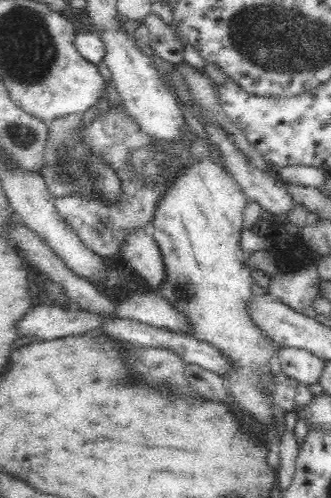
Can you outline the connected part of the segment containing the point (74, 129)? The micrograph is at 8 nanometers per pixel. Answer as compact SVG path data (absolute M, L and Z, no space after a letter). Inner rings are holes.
M66 114L48 122L48 138L42 156L44 166L40 174L48 190L56 198L80 195L90 199L104 199L108 205L113 205L123 195L121 178L118 178L118 172L109 165L109 162L105 162L103 156L93 154L89 146L81 142L83 124L81 114ZM78 135L80 138L77 138Z

